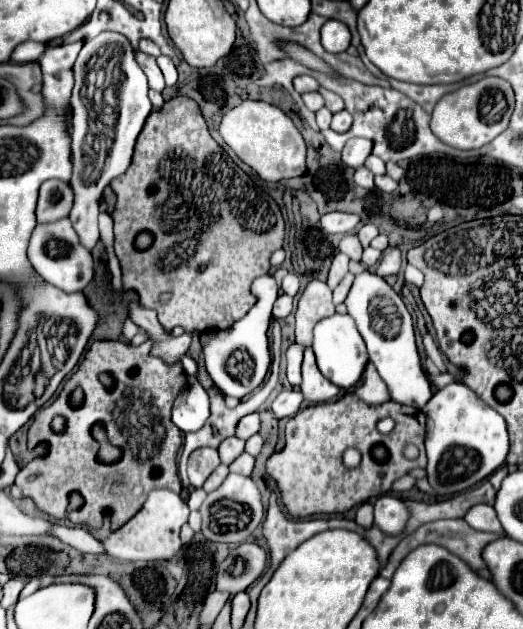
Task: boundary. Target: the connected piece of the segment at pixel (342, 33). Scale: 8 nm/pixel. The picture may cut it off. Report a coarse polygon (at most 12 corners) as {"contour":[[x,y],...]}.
{"contour":[[342,21],[322,25],[322,47],[342,53],[350,45],[350,31]]}

